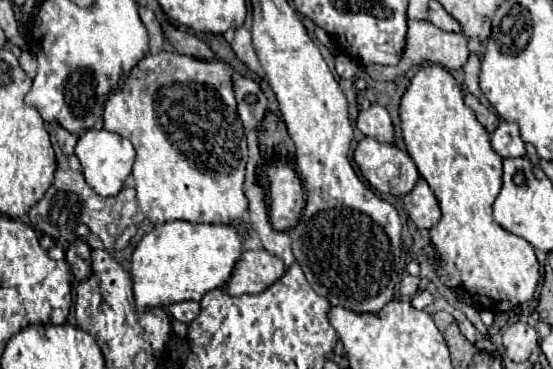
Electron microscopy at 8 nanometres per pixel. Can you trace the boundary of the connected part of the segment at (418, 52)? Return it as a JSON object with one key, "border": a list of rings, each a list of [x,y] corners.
{"border":[[[409,21],[409,31],[407,31],[407,47],[401,57],[401,63],[395,67],[379,67],[379,65],[369,65],[367,73],[377,79],[377,81],[391,81],[395,77],[405,75],[411,67],[421,65],[421,63],[437,63],[445,67],[447,71],[451,69],[461,69],[467,63],[469,57],[469,47],[467,47],[467,37],[463,33],[447,33],[435,27],[429,21]]]}

